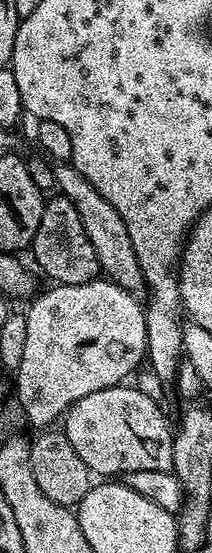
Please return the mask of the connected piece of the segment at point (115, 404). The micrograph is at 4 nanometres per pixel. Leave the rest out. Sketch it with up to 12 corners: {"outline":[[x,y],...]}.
{"outline":[[94,390],[62,417],[89,472],[172,467],[154,397]]}

